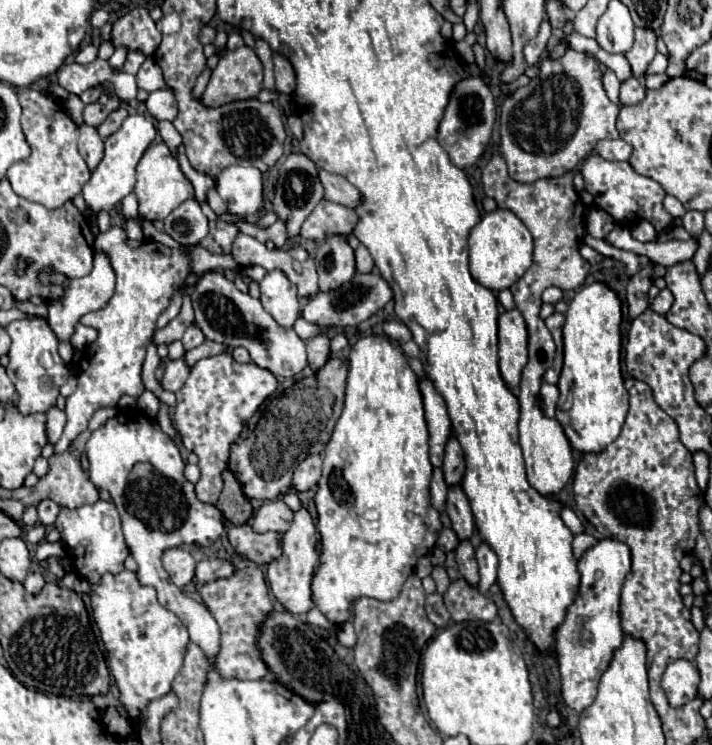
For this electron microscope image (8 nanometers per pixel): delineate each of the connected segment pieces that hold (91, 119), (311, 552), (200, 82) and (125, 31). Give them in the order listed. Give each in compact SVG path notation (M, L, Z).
M98 102L88 104L84 108L84 122L88 126L100 126L106 120L106 116L108 116L108 110L102 104L98 104Z
M302 508L294 514L294 522L292 522L290 530L284 534L282 558L278 558L268 565L269 588L272 588L278 602L292 614L306 614L310 608L314 608L312 598L310 598L310 582L318 568L316 542L318 542L318 538L316 538L316 526L312 522L312 516L308 514L306 508Z
M206 68L202 74L197 78L197 81L193 87L192 94L195 98L200 98L209 82L212 70Z
M134 8L112 24L114 48L124 46L128 50L142 52L144 56L152 56L160 42L162 42L162 34L158 32L146 8Z

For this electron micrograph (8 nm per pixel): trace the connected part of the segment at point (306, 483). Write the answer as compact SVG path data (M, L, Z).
M310 454L306 460L298 464L292 476L292 486L298 492L310 490L322 476L322 456L320 454Z

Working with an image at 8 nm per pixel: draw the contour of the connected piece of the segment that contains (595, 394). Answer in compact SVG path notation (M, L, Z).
M602 282L584 286L566 312L564 366L558 380L560 400L556 420L570 446L582 454L598 454L614 442L628 414L628 392L620 370L620 322L620 300Z

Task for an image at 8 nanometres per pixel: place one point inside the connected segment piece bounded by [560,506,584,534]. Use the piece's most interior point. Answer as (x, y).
(568, 517)

